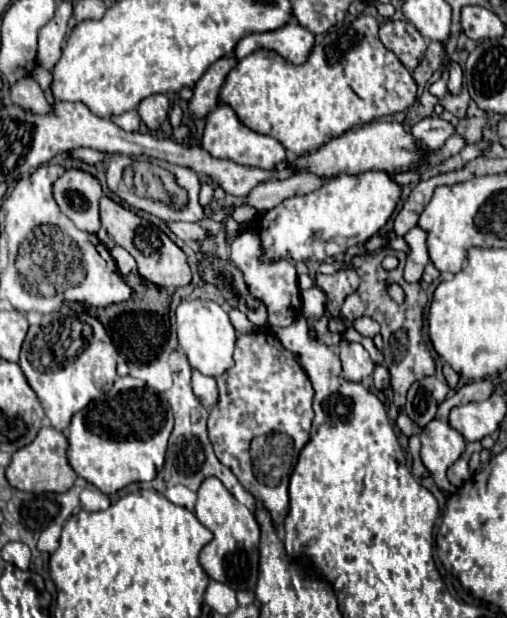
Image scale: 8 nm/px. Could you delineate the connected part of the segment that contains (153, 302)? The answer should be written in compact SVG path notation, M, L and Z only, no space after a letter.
M130 273L124 277L126 283L134 289L134 297L126 303L120 305L110 305L104 309L96 309L98 321L106 327L108 335L112 337L116 349L130 361L130 363L150 363L154 361L164 345L166 337L170 335L170 319L168 319L168 309L170 309L170 293L162 287L156 287L154 283L142 279L138 273Z

